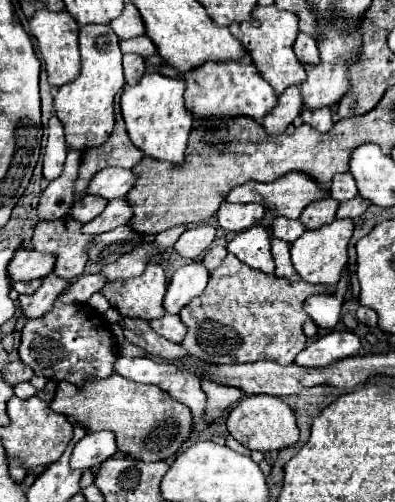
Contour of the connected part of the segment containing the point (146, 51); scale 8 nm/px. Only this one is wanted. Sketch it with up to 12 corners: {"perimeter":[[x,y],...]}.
{"perimeter":[[147,36],[121,42],[121,52],[133,52],[143,58],[157,54]]}

